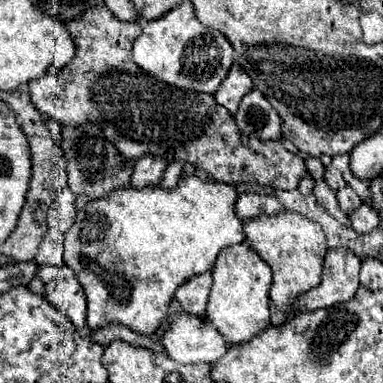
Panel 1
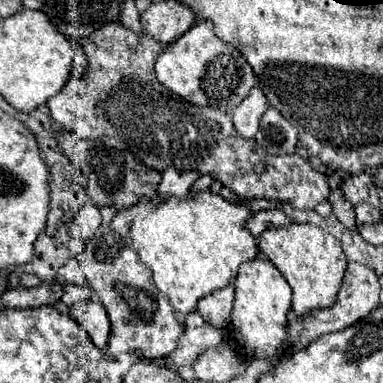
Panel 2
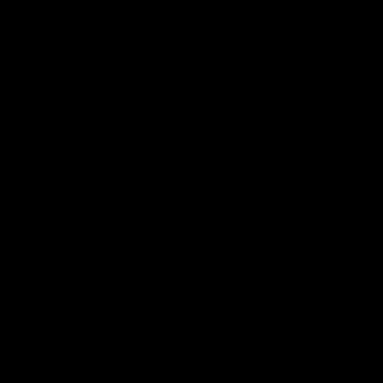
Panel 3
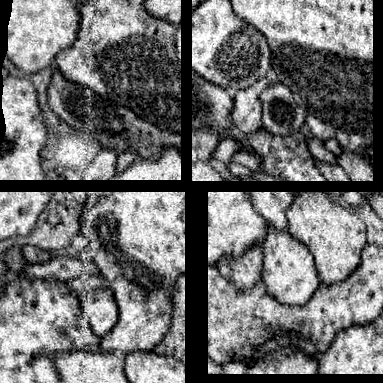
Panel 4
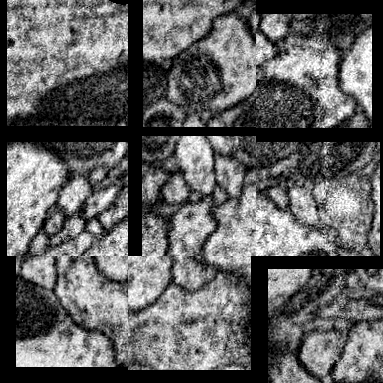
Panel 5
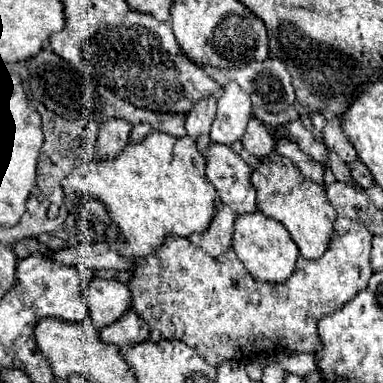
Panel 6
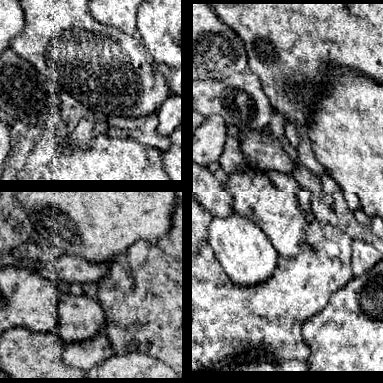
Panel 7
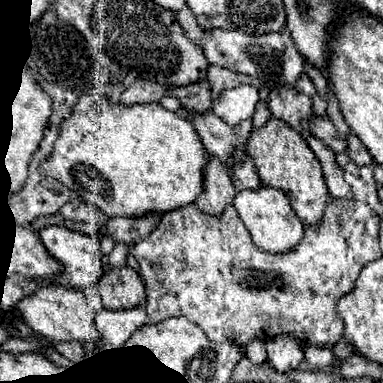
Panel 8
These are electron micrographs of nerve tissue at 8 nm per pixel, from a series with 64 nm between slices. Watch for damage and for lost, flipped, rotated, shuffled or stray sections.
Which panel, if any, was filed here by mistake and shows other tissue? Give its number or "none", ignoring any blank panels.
none

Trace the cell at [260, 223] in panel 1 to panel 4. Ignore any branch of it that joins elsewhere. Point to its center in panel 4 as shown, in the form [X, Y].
[337, 237]

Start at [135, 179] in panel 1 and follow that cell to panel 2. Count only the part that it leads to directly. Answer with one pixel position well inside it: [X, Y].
[175, 184]

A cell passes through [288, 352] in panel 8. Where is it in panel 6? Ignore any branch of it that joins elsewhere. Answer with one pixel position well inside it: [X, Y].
[274, 377]

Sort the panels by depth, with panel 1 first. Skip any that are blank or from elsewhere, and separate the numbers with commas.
1, 2, 4, 5, 6, 7, 8

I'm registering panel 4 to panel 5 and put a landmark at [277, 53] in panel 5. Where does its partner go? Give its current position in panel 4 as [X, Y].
[137, 6]

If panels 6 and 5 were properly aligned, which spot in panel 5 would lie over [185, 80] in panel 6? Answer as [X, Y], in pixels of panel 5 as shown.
[247, 117]

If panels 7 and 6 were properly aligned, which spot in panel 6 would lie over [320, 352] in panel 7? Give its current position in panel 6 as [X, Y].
[340, 346]

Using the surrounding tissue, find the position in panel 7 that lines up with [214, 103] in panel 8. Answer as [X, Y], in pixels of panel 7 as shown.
[170, 130]

